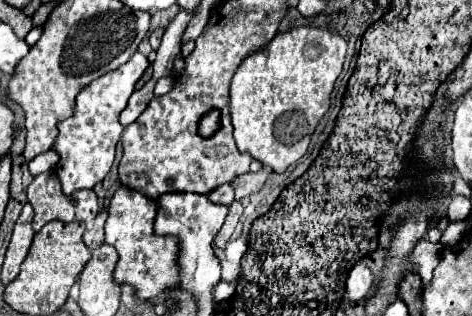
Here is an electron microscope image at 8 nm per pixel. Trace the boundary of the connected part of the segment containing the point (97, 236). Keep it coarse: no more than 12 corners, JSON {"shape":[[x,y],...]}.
{"shape":[[101,210],[85,230],[83,240],[89,250],[103,244],[103,224],[107,212]]}

